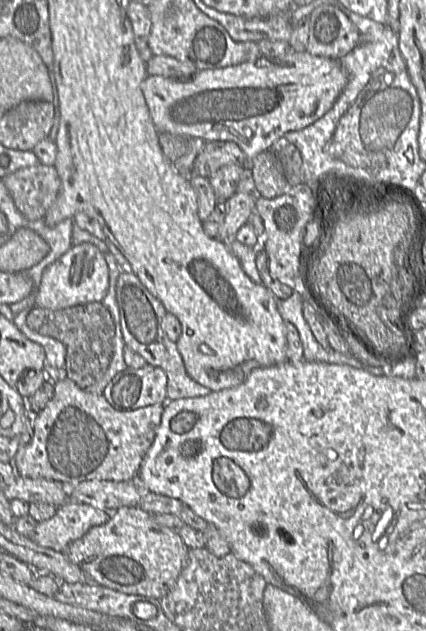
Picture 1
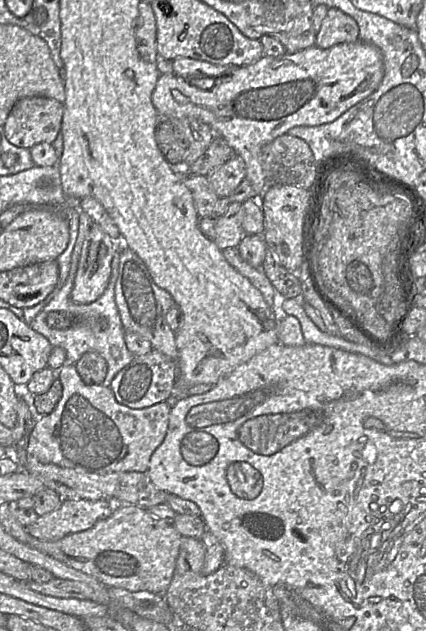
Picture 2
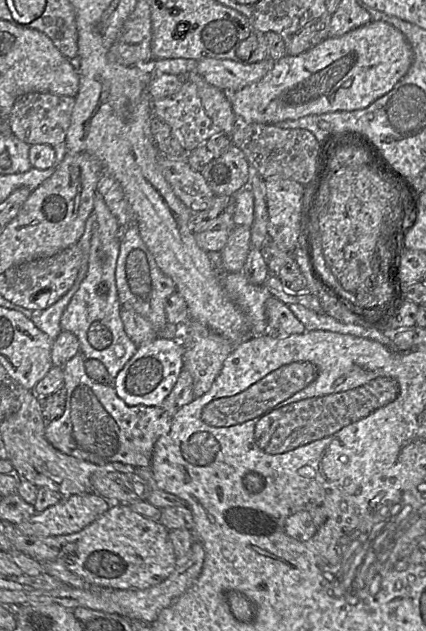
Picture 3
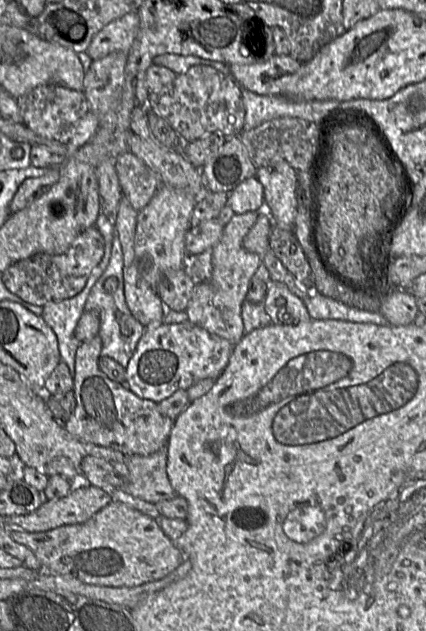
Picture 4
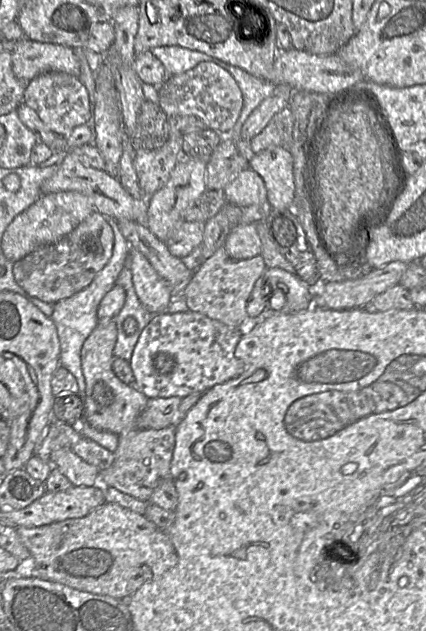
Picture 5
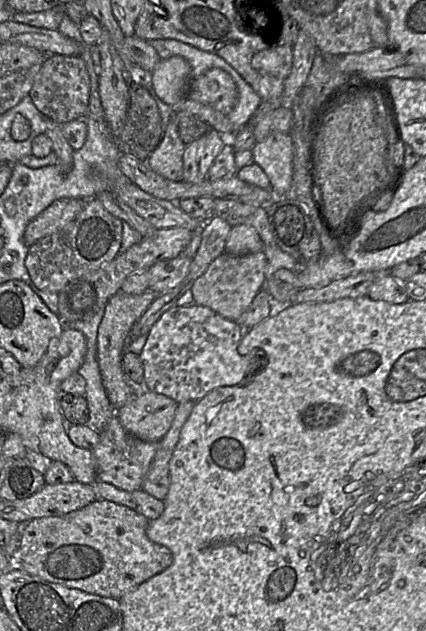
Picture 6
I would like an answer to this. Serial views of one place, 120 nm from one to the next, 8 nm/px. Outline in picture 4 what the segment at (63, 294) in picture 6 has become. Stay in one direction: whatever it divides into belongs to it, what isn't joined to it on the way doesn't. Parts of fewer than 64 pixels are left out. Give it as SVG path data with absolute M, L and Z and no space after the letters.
M217 218L205 220L196 226L190 226L185 236L187 257L195 257L208 248L213 248L221 239L224 231Z

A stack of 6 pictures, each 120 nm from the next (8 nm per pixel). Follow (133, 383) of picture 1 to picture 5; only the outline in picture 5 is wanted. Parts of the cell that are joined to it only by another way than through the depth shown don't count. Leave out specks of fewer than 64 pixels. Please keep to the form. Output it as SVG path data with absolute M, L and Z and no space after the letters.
M197 312L155 314L143 329L129 361L135 377L134 387L148 399L172 396L182 399L193 393L204 393L213 386L231 380L242 373L244 364L234 355L241 336L239 328L227 326Z

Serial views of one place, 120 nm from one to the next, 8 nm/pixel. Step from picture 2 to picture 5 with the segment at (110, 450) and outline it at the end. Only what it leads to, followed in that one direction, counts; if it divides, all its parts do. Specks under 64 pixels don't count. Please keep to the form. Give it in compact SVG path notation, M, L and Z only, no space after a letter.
M114 318L101 319L85 340L81 352L81 367L85 379L83 420L90 426L116 435L136 428L136 420L147 405L148 398L134 387L122 382L113 372L113 350L118 335Z

